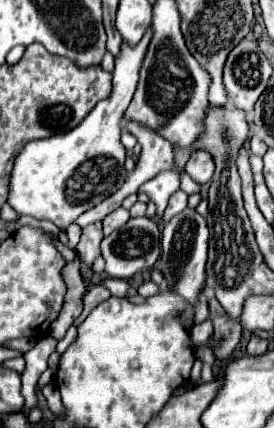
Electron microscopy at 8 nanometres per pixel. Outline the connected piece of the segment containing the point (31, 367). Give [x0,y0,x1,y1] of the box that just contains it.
[21,335,57,409]

